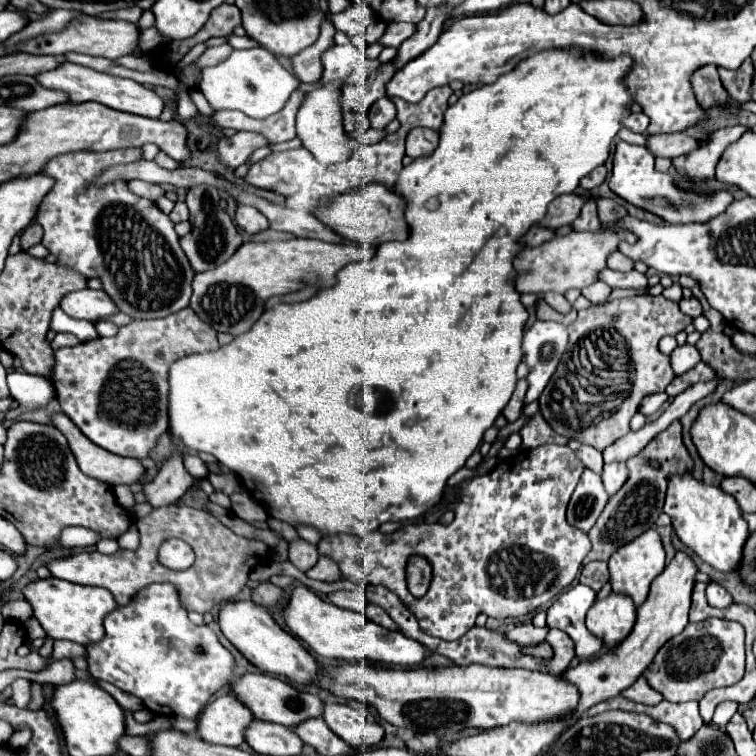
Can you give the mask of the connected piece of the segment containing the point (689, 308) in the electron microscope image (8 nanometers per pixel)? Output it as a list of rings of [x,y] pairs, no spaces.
[[[694,297],[694,299],[682,299],[680,301],[680,311],[684,311],[688,317],[698,317],[702,315],[702,307],[700,307],[700,301]]]

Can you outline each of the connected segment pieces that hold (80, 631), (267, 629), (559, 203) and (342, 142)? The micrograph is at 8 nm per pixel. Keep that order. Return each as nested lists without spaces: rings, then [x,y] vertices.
[[[56,577],[38,579],[26,585],[22,593],[24,599],[32,605],[32,615],[38,619],[38,623],[44,627],[50,639],[68,639],[80,645],[100,641],[104,637],[102,621],[112,609],[116,609],[112,593],[104,587],[84,587]]]
[[[228,601],[222,605],[218,613],[218,625],[224,637],[260,671],[288,677],[294,683],[310,685],[312,677],[320,673],[318,663],[312,659],[312,655],[290,635],[286,633],[272,617],[270,613],[256,605],[254,601]]]
[[[574,193],[560,195],[548,205],[548,211],[538,225],[548,227],[548,229],[558,229],[562,225],[570,225],[578,217],[582,205],[584,205],[584,199]]]
[[[316,89],[308,93],[306,103],[304,107],[300,107],[298,117],[296,117],[296,133],[298,133],[298,139],[302,141],[302,147],[308,149],[316,157],[316,161],[322,165],[342,163],[358,147],[358,141],[346,135],[342,127],[338,89]]]

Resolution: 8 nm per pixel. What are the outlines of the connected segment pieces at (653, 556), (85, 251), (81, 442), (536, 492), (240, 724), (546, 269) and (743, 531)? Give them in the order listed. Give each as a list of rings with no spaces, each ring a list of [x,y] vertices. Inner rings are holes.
[[[652,527],[646,533],[642,533],[640,537],[636,537],[634,541],[622,545],[620,549],[616,549],[610,555],[610,559],[608,559],[610,585],[612,585],[614,591],[620,591],[620,593],[630,595],[636,605],[642,605],[642,601],[648,597],[652,579],[656,579],[664,571],[664,565],[666,565],[664,563],[664,547],[660,543],[658,531]]]
[[[116,149],[116,151],[76,151],[64,153],[60,157],[52,157],[42,173],[54,179],[54,187],[48,191],[44,201],[40,203],[38,221],[44,229],[42,245],[50,249],[58,257],[58,265],[70,267],[84,277],[98,277],[104,283],[104,291],[116,301],[122,313],[132,315],[134,319],[150,319],[150,317],[168,317],[176,311],[188,307],[192,295],[192,279],[194,271],[178,243],[178,235],[168,215],[164,215],[154,201],[136,197],[128,191],[126,181],[116,181],[106,187],[94,187],[94,179],[104,171],[104,167],[132,163],[140,159],[140,149]]]
[[[64,413],[52,415],[50,423],[68,439],[70,451],[74,453],[78,467],[84,475],[104,481],[108,485],[120,485],[120,483],[130,485],[136,483],[146,473],[140,461],[114,455],[94,445],[88,437],[84,437],[84,433],[80,433],[80,429]]]
[[[554,443],[540,445],[530,451],[516,453],[510,459],[502,459],[502,465],[498,463],[490,473],[468,481],[464,485],[464,493],[456,501],[448,503],[456,513],[448,529],[400,529],[392,535],[376,531],[364,541],[352,535],[332,535],[322,537],[318,553],[334,559],[342,575],[354,585],[384,585],[392,589],[408,607],[412,607],[424,633],[444,641],[456,641],[474,627],[480,613],[498,619],[524,617],[552,601],[574,581],[582,559],[590,551],[588,535],[572,529],[566,521],[566,505],[582,471],[584,463],[580,463],[570,447]],[[412,555],[420,555],[432,565],[432,581],[422,599],[412,597],[406,587],[406,563]]]
[[[232,693],[218,695],[210,701],[198,717],[200,739],[214,745],[240,747],[244,743],[244,729],[252,721],[252,715],[244,705],[236,703]]]
[[[604,229],[602,233],[568,233],[564,237],[554,237],[540,247],[522,249],[514,259],[514,287],[518,293],[566,293],[568,289],[582,289],[598,281],[598,273],[606,267],[608,253],[616,251],[618,241],[636,241],[632,233],[616,233]]]
[[[690,473],[668,475],[664,513],[670,515],[678,539],[702,561],[710,563],[718,571],[736,571],[744,541],[748,539],[750,531],[734,497],[722,493],[720,487],[712,487],[694,479]]]

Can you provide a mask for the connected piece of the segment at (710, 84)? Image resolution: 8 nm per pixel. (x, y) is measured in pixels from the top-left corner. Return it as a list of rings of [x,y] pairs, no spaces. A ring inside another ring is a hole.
[[[706,65],[704,69],[698,69],[696,73],[692,73],[692,87],[694,87],[696,99],[704,109],[724,107],[730,103],[730,95],[722,87],[714,65]]]

